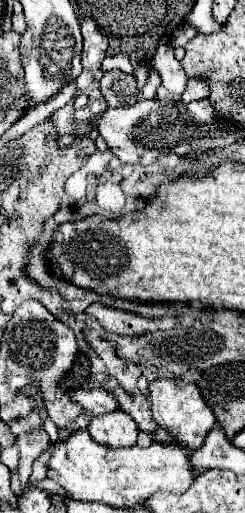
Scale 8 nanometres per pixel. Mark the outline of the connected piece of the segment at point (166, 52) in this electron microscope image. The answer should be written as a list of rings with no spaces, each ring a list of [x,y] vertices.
[[[158,46],[152,66],[158,70],[162,78],[162,86],[174,94],[182,94],[186,88],[186,72],[182,64],[174,58],[172,46]]]

